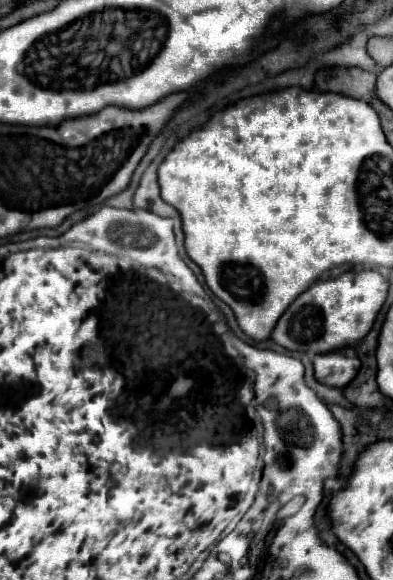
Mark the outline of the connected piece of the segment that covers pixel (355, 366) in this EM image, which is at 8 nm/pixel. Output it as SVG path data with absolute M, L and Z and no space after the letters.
M344 347L340 351L314 355L314 375L320 383L330 387L346 387L360 369L360 359L354 347Z

